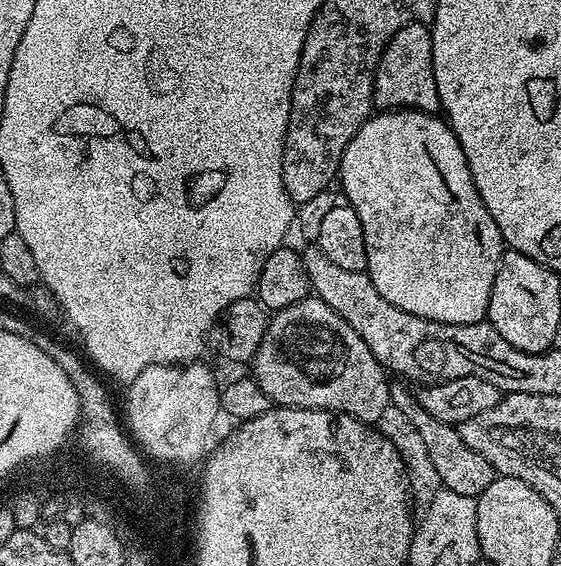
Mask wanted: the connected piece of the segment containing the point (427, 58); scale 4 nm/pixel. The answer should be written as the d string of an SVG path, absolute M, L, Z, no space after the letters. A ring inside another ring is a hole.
M413 23L399 29L386 43L376 65L372 100L381 110L420 109L424 113L441 112L438 87L434 83L432 31L427 24Z

